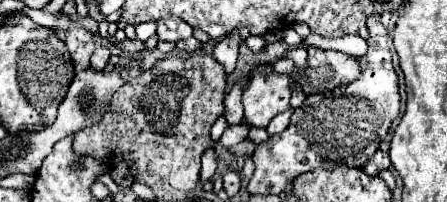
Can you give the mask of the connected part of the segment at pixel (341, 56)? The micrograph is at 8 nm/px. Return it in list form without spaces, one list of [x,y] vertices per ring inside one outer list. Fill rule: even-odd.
[[[308,49],[306,69],[298,75],[298,85],[306,95],[340,87],[358,77],[358,61],[340,51]]]

